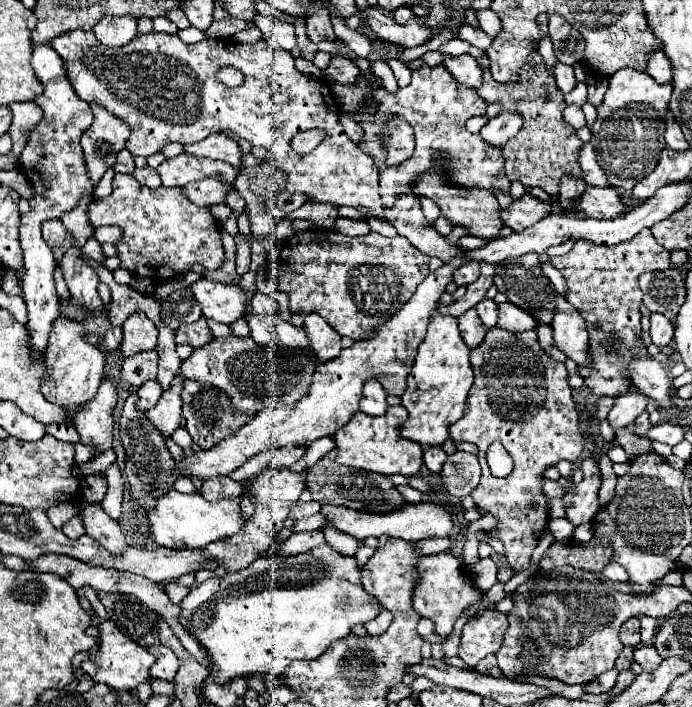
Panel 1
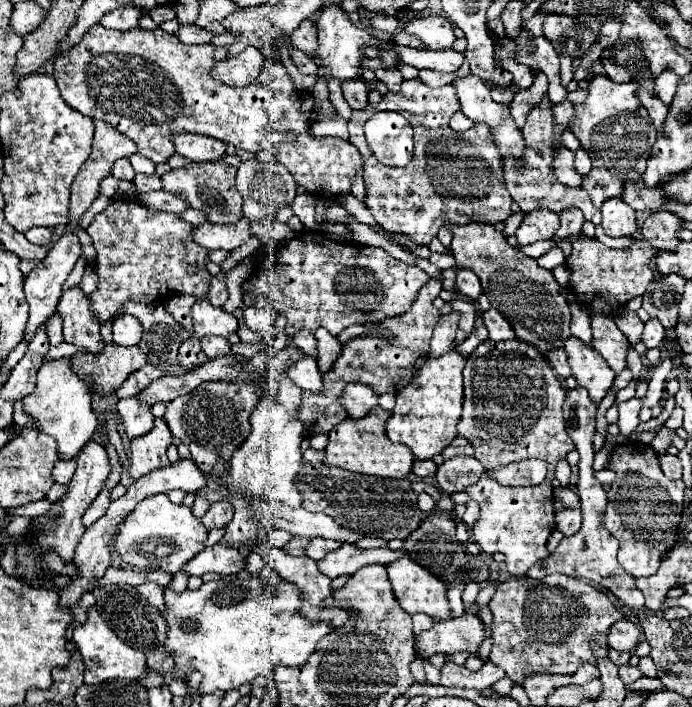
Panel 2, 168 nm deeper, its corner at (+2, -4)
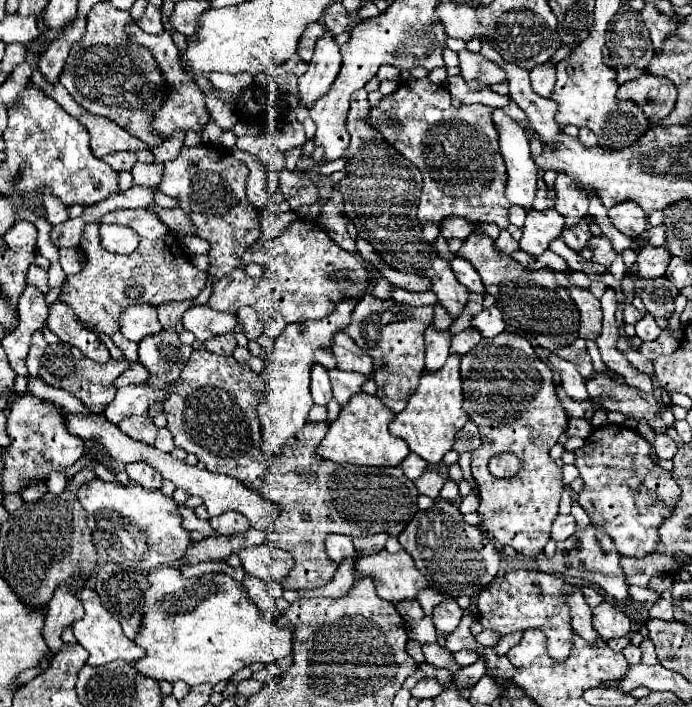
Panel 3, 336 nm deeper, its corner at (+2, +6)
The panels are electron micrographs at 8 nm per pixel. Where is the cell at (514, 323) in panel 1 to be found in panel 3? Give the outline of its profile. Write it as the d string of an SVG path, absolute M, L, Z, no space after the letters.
M497 307L483 309L479 315L475 315L471 321L471 327L481 331L483 337L495 337L505 331L505 323L503 323L501 311Z

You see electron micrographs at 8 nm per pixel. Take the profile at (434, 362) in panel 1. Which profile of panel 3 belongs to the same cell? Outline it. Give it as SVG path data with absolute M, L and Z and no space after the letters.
M453 353L439 371L423 371L417 389L407 401L407 407L397 413L389 425L389 433L393 437L405 439L409 449L429 463L439 463L443 459L443 455L453 447L455 433L467 423L467 413L463 411L459 361L461 357Z

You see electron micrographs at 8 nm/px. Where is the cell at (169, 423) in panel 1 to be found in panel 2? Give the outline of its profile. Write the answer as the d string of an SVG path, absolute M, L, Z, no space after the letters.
M155 419L155 427L149 431L149 435L143 435L141 439L131 441L131 455L129 455L129 475L133 481L141 479L143 475L169 467L171 461L167 459L165 451L171 445L171 431L165 423L165 419Z

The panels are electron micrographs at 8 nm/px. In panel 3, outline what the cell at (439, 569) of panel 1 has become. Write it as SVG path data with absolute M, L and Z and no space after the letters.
M383 549L373 555L361 555L355 563L355 579L365 575L375 577L377 595L391 603L413 601L419 591L429 587L407 551L389 553Z

